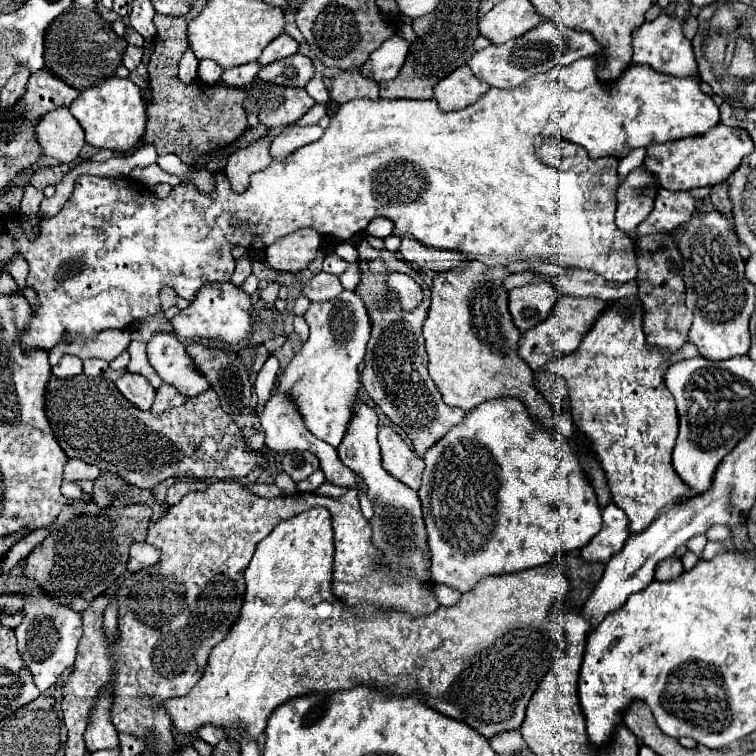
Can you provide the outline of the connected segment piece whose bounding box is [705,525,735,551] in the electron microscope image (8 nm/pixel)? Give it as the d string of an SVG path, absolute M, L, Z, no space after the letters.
M715 525L715 527L709 529L705 535L707 535L709 541L721 541L721 543L725 545L725 551L733 551L733 549L735 549L735 547L731 545L731 529L729 529L729 527Z

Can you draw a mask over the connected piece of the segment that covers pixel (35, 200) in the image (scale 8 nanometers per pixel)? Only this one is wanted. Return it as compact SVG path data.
M25 185L20 211L25 214L37 214L41 207L41 201L43 201L43 193L39 189L35 189L33 185Z

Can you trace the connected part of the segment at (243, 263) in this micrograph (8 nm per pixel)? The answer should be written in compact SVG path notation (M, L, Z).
M239 259L235 271L233 271L231 279L229 279L229 283L233 283L235 287L241 287L243 281L245 281L249 275L251 275L251 261L249 261L249 259Z

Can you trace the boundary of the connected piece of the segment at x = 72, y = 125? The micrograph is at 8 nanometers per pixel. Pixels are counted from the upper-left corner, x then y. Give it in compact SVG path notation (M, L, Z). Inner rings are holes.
M55 109L47 113L39 121L35 135L45 155L55 157L61 163L75 161L75 157L79 157L81 147L85 145L83 129L69 113L69 109Z

